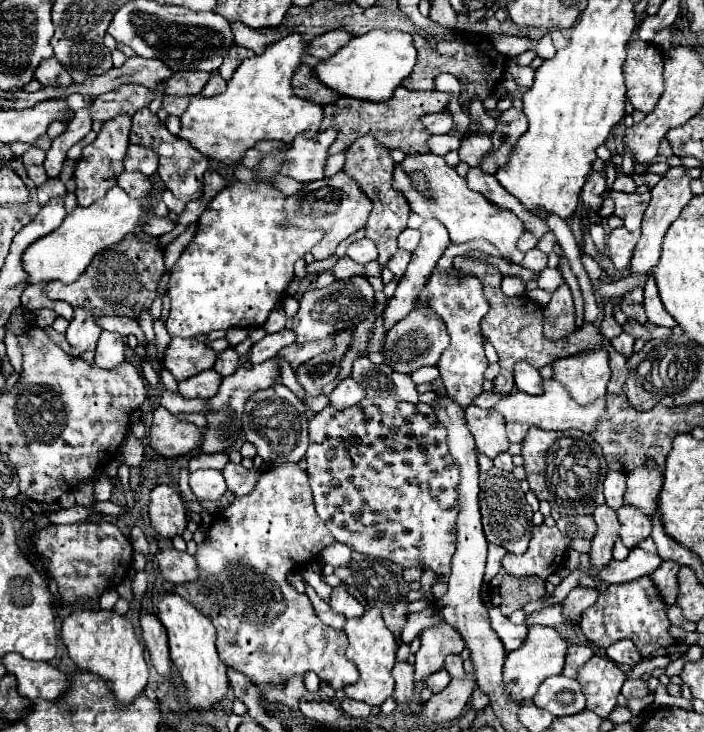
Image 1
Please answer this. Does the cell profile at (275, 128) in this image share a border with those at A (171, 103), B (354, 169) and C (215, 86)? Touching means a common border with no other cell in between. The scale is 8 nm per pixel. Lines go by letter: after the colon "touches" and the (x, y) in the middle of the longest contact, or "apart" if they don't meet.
A: touches (187, 106)
B: apart
C: touches (215, 95)

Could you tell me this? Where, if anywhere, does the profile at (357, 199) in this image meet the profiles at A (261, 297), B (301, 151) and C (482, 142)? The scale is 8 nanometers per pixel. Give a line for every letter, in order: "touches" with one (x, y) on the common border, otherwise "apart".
A: touches (301, 227)
B: touches (314, 180)
C: apart

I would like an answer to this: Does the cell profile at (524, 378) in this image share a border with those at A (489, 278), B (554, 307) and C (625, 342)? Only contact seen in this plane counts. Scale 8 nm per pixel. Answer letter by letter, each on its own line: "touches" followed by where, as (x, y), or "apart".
A: touches (513, 370)
B: apart
C: apart

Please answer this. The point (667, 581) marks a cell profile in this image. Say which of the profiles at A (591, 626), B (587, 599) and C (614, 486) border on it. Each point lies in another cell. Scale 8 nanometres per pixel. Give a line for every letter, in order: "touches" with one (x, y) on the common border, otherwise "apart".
A: touches (658, 591)
B: apart
C: apart

